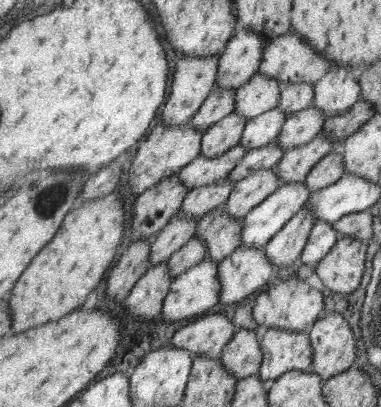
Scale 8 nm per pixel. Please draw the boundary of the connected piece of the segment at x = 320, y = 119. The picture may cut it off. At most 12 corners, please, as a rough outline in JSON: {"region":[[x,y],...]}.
{"region":[[313,105],[288,115],[277,142],[286,151],[323,132],[327,118]]}

